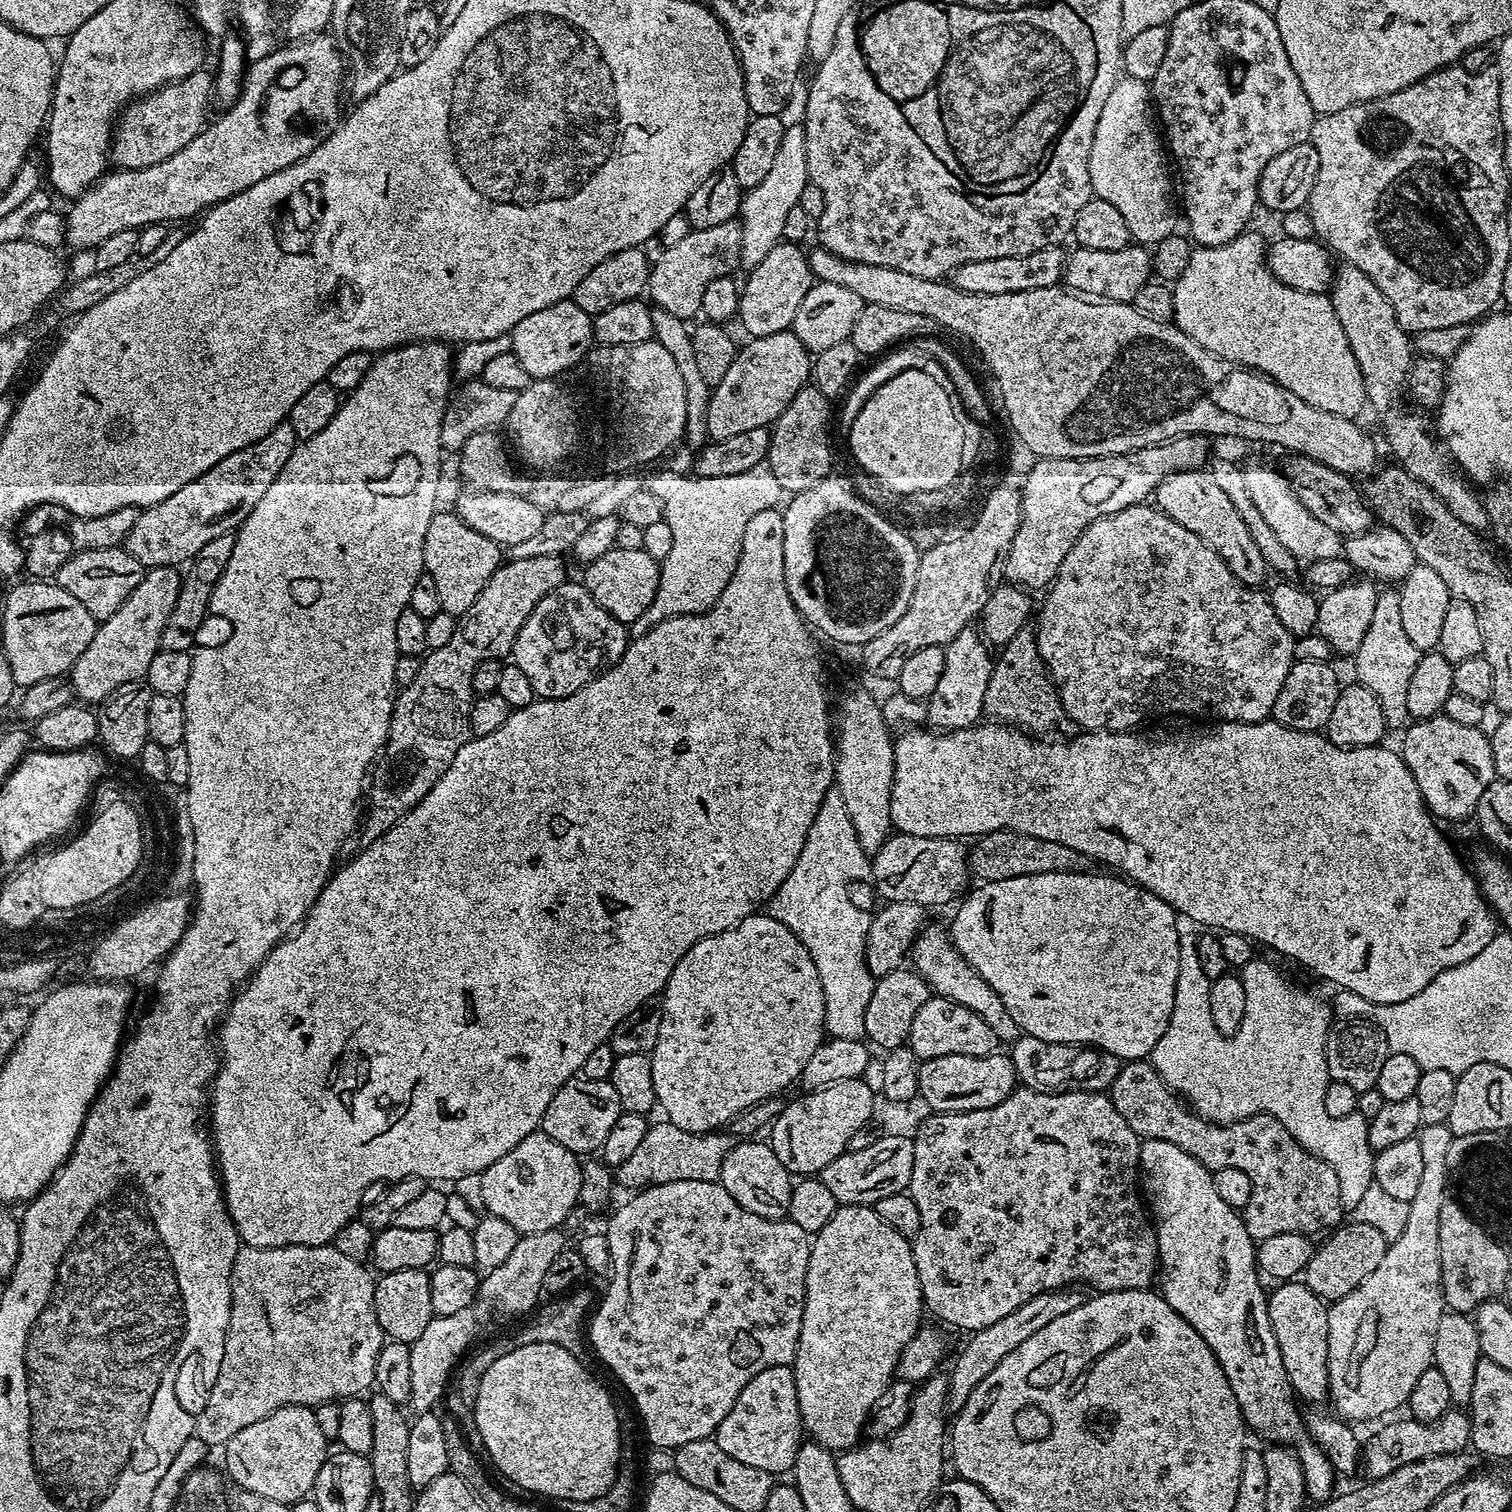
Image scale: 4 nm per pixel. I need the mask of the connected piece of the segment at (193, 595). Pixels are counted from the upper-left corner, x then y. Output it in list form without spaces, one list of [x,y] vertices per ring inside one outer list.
[[[232,532],[221,534],[214,538],[207,546],[198,550],[196,559],[191,561],[190,567],[183,573],[178,590],[178,602],[174,602],[174,610],[170,610],[170,618],[166,618],[166,626],[162,630],[160,650],[182,650],[192,652],[197,647],[196,635],[204,624],[204,619],[209,619],[210,598],[212,587],[226,570],[226,562],[230,562],[230,554],[234,550],[235,535]]]

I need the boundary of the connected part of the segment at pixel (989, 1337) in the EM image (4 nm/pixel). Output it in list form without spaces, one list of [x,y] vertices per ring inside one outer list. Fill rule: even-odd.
[[[1076,1286],[1043,1292],[1034,1298],[1030,1298],[1030,1302],[1018,1306],[1018,1310],[1006,1314],[1006,1318],[971,1333],[965,1339],[968,1341],[965,1342],[964,1349],[956,1356],[952,1372],[950,1371],[947,1375],[948,1408],[953,1413],[960,1412],[962,1406],[966,1406],[970,1394],[974,1394],[978,1382],[982,1382],[982,1378],[986,1378],[986,1374],[990,1374],[990,1370],[994,1370],[994,1366],[998,1366],[998,1362],[1002,1362],[1002,1358],[1006,1358],[1006,1354],[1018,1350],[1018,1346],[1022,1346],[1022,1342],[1026,1342],[1026,1338],[1038,1334],[1038,1330],[1042,1330],[1042,1326],[1054,1322],[1054,1318],[1062,1318],[1062,1314],[1070,1314],[1070,1310],[1078,1310],[1078,1306],[1082,1306],[1086,1299],[1085,1293],[1080,1292],[1083,1291]]]

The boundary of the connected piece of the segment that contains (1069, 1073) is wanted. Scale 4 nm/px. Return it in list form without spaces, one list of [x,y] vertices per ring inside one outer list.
[[[1023,1034],[1010,1045],[1010,1055],[1017,1081],[1035,1092],[1056,1089],[1062,1092],[1107,1093],[1122,1067],[1117,1056],[1101,1052],[1098,1048],[1042,1042]]]

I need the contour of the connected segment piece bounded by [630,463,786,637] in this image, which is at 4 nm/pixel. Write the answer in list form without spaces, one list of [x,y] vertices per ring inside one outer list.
[[[767,463],[743,474],[729,474],[726,478],[696,476],[691,479],[684,484],[682,473],[660,472],[646,482],[647,491],[653,492],[662,502],[664,520],[674,534],[674,547],[670,550],[670,558],[661,563],[660,589],[654,602],[650,602],[646,614],[630,626],[633,637],[646,634],[649,628],[672,616],[693,616],[713,608],[738,566],[750,518],[761,510],[777,507],[786,496]]]

